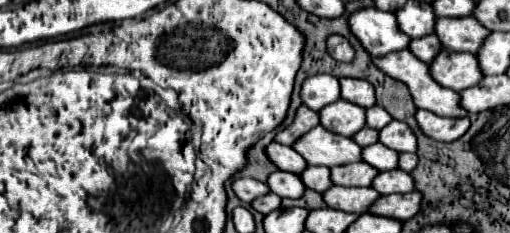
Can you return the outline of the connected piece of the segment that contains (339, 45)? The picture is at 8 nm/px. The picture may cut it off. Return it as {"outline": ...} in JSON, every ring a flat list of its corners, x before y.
{"outline":[[333,34,331,38,327,38,327,46,329,46,329,54,333,54,333,58,337,58,339,62,353,62,355,50,345,36]]}

